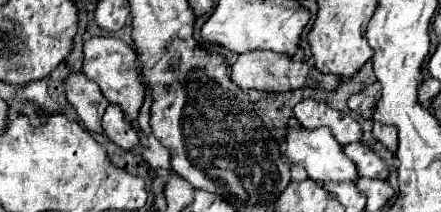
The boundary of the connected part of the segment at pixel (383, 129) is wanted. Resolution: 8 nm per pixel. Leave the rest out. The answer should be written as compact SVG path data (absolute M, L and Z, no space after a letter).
M375 123L375 125L373 125L373 137L375 137L377 141L381 141L391 153L397 151L397 129L395 129L395 127Z

